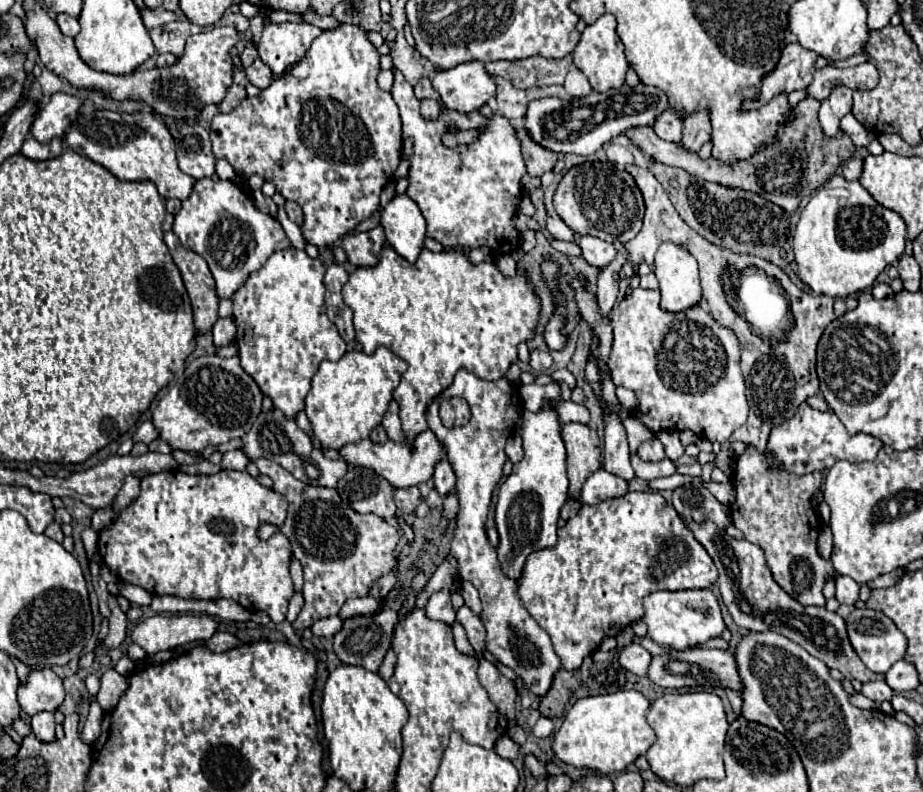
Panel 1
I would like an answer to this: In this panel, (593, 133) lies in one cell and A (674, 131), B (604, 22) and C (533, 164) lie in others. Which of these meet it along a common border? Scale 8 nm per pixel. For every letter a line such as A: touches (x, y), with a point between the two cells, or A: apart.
A: touches (658, 115)
B: touches (608, 89)
C: touches (536, 141)

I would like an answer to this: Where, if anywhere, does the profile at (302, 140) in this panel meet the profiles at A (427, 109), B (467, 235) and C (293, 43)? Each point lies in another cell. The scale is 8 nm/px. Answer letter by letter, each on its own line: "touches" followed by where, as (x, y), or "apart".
A: apart
B: touches (400, 121)
C: touches (301, 57)

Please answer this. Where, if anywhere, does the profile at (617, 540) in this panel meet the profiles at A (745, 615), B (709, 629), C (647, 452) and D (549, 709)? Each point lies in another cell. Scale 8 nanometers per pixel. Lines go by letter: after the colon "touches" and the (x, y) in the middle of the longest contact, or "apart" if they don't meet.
A: touches (702, 547)
B: touches (669, 590)
C: apart
D: touches (567, 669)

